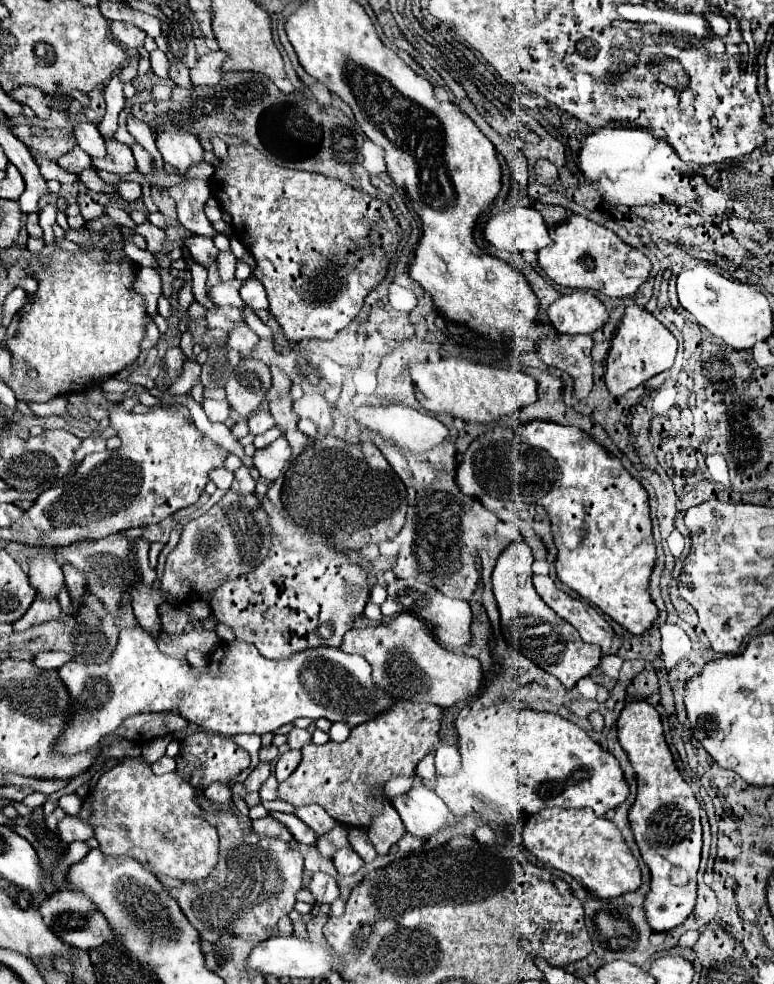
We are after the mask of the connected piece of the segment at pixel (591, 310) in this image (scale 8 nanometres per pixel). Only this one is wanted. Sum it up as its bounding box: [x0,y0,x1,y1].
[547,291,607,335]

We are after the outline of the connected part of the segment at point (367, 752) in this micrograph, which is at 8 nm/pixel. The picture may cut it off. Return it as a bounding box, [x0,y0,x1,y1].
[279,701,441,829]

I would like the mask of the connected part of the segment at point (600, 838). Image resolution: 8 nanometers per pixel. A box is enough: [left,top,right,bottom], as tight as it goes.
[523,809,641,899]

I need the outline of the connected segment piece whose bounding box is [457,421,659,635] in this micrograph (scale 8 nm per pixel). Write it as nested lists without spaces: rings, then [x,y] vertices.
[[[531,421],[531,423],[523,423],[517,427],[495,427],[485,431],[483,435],[479,435],[469,449],[463,453],[463,461],[457,469],[457,485],[459,489],[469,495],[469,497],[481,497],[481,495],[491,495],[497,499],[509,499],[509,501],[523,501],[523,503],[535,503],[545,507],[549,519],[551,519],[551,529],[555,535],[555,545],[557,545],[557,563],[555,563],[555,571],[557,577],[571,587],[573,591],[577,591],[583,599],[587,599],[589,603],[597,605],[605,615],[609,615],[613,621],[617,621],[621,627],[625,627],[627,631],[631,631],[633,635],[641,635],[647,629],[651,629],[655,625],[655,621],[659,619],[659,609],[653,603],[651,595],[649,595],[649,579],[655,567],[655,539],[653,539],[653,531],[651,531],[651,515],[649,515],[649,499],[647,499],[647,491],[641,487],[641,483],[637,479],[633,479],[629,475],[629,471],[621,465],[619,459],[615,459],[613,455],[609,455],[601,445],[587,441],[591,439],[587,433],[583,433],[577,427],[567,427],[567,425],[559,425],[559,423],[551,423],[551,421]]]

